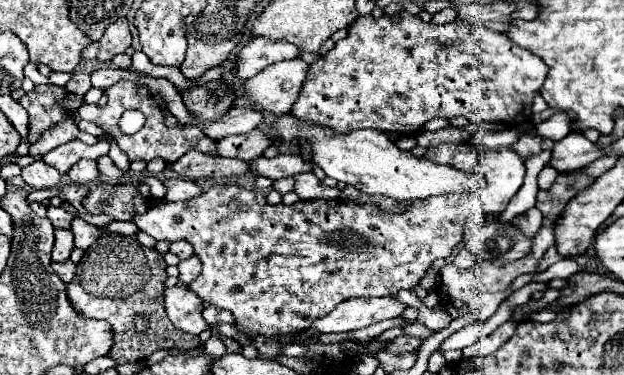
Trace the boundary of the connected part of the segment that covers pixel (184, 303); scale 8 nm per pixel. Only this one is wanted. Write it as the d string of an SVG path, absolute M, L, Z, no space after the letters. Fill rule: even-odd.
M173 286L165 290L165 310L171 324L181 332L201 334L209 328L209 324L201 316L201 298L183 286Z

